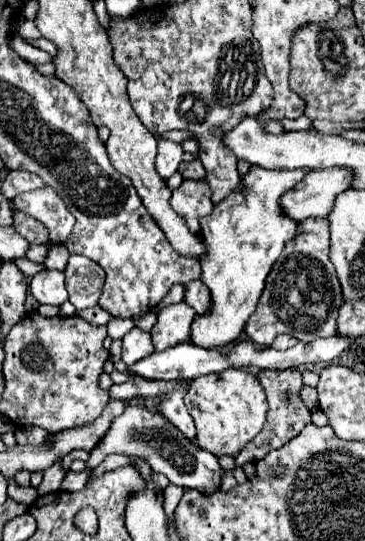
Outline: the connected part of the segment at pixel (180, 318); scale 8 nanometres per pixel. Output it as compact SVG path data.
M183 301L161 309L157 323L151 329L155 351L165 351L183 341L189 341L191 319L195 319L195 311L191 311L191 307L187 307L187 303Z

